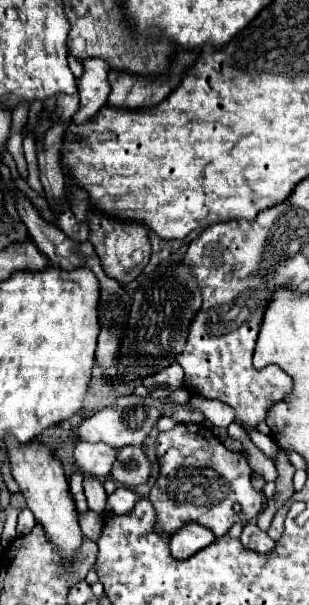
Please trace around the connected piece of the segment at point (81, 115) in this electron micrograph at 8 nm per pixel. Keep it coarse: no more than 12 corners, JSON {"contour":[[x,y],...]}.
{"contour":[[83,62],[81,106],[73,122],[85,122],[105,106],[111,92],[109,64]]}

